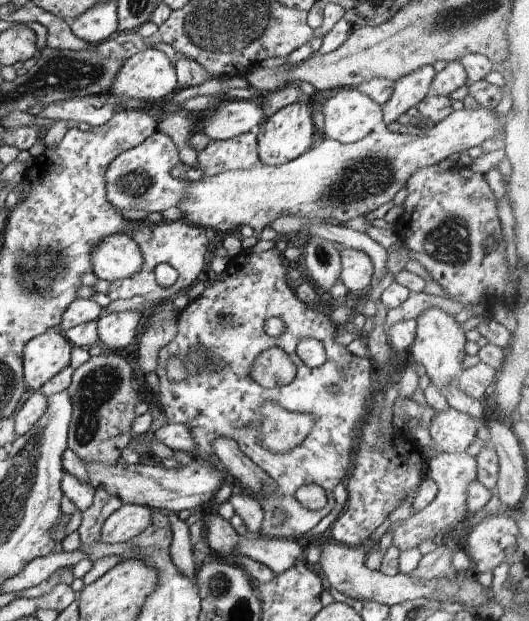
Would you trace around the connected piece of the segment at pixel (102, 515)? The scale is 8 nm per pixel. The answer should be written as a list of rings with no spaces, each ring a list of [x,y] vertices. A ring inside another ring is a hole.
[[[102,486],[97,488],[94,503],[83,512],[83,521],[78,529],[81,544],[91,546],[100,542],[100,532],[105,521],[123,505],[116,496],[111,496]]]

